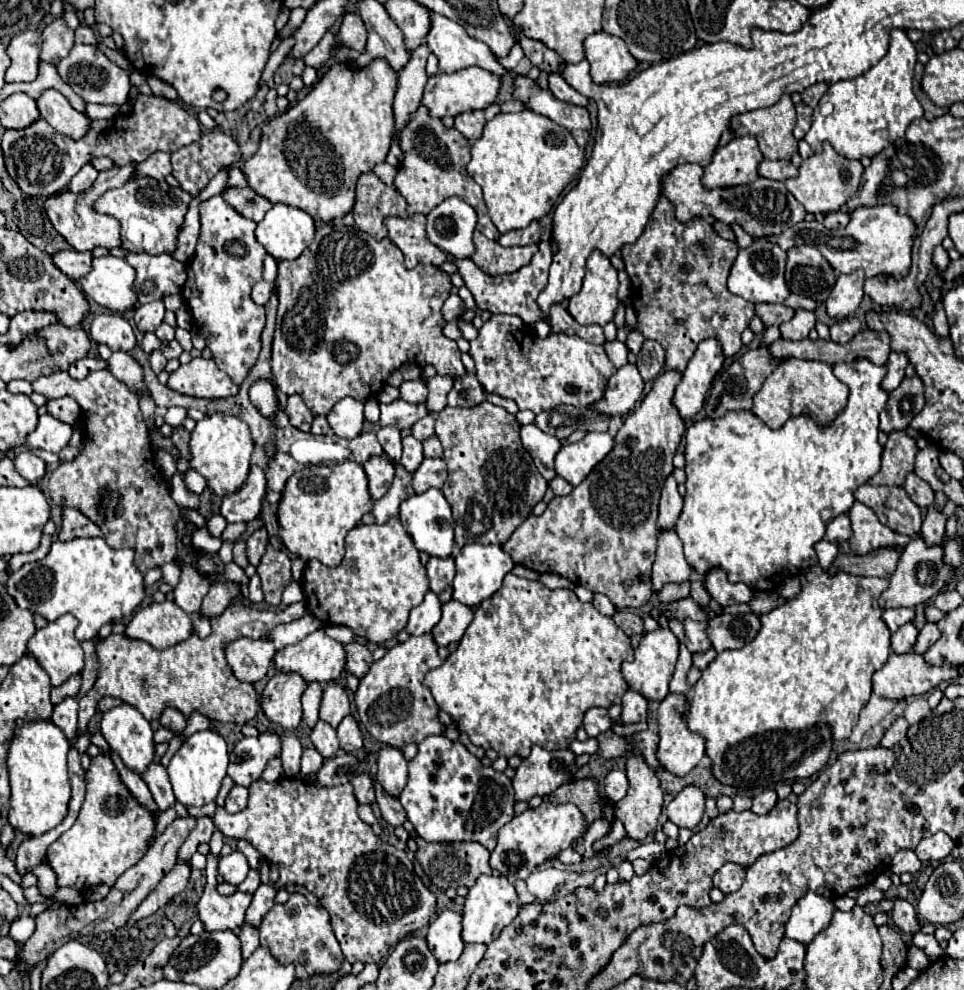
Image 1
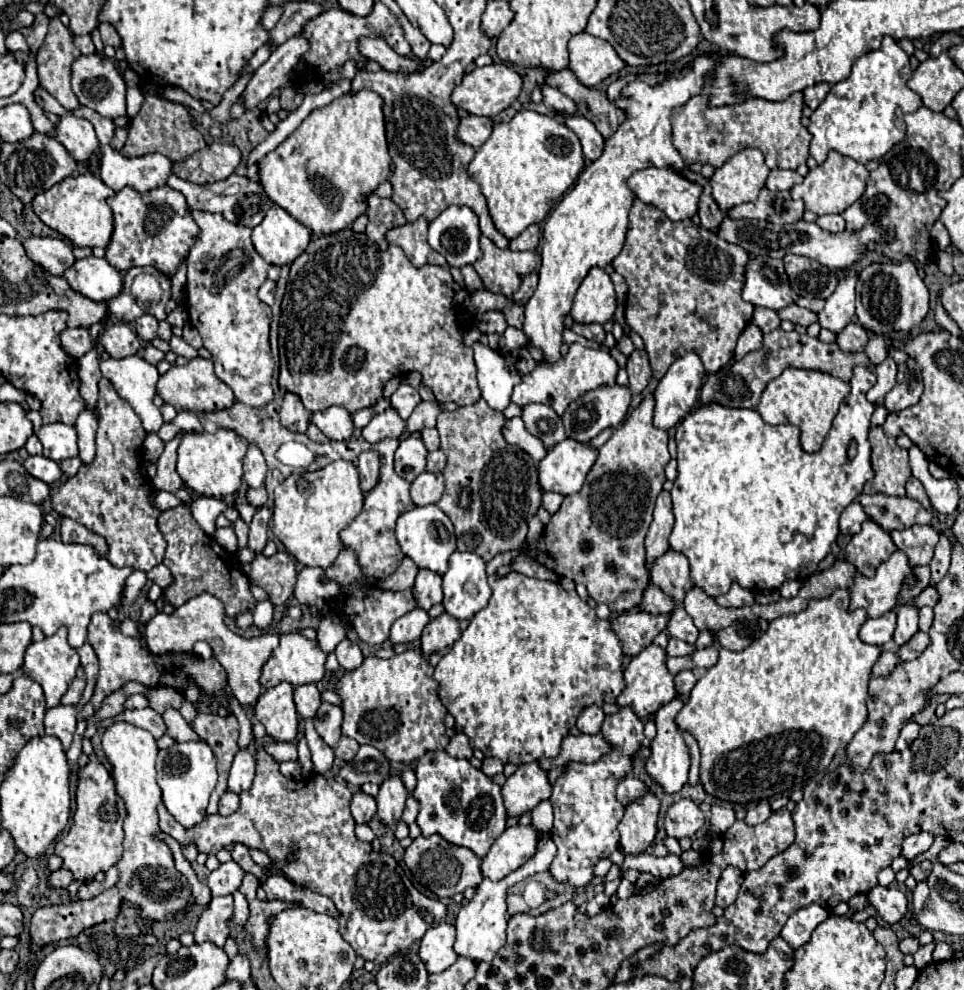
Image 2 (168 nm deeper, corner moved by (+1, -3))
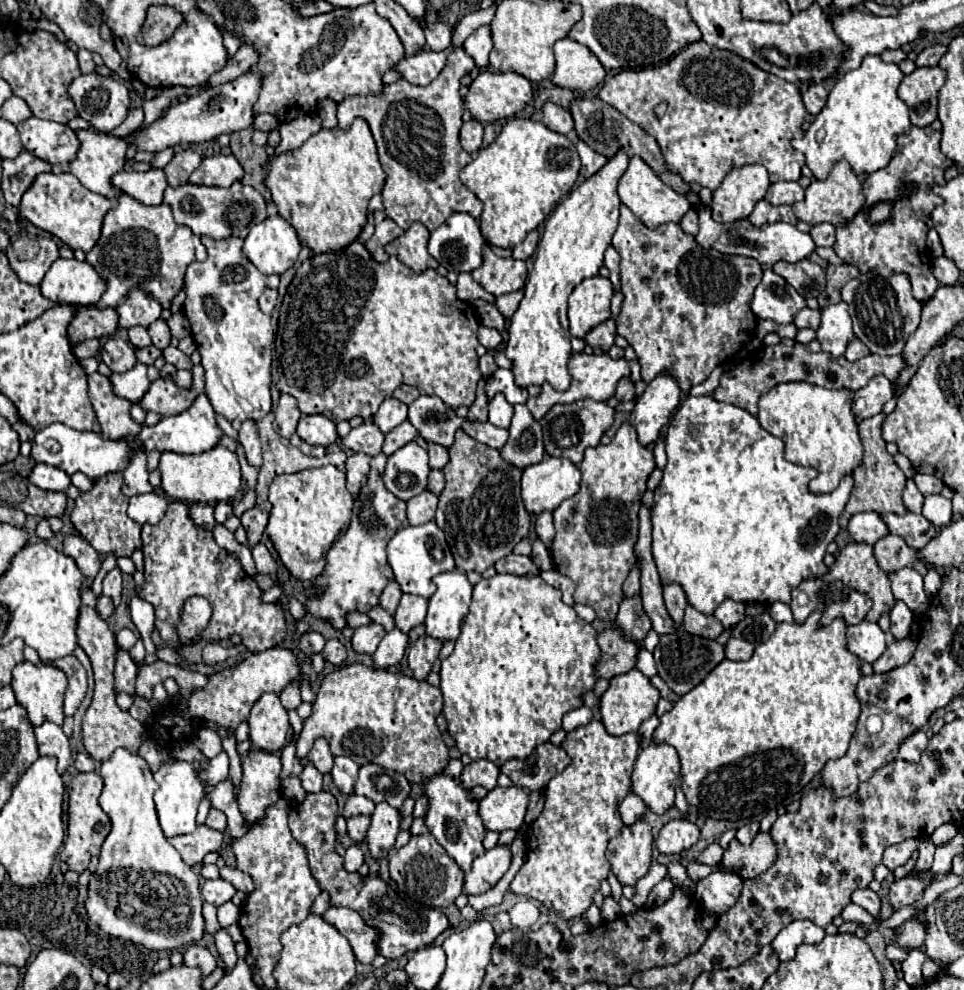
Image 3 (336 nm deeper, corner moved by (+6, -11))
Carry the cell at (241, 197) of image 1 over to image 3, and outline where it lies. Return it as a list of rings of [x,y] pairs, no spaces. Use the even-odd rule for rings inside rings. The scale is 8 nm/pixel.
[[[233,182],[229,188],[215,188],[215,186],[195,186],[195,184],[183,184],[177,188],[167,186],[165,190],[165,204],[171,206],[173,216],[177,224],[189,226],[193,234],[197,236],[211,236],[211,238],[245,238],[251,230],[251,226],[259,224],[267,218],[267,208],[263,196],[241,182]]]

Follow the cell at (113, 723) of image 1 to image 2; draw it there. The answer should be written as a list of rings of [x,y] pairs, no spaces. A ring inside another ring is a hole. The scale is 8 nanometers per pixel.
[[[116,722],[106,728],[102,736],[102,748],[112,764],[112,776],[116,780],[116,794],[126,804],[124,820],[124,852],[118,860],[118,882],[116,888],[124,902],[138,908],[138,918],[146,922],[168,922],[176,916],[186,914],[194,904],[194,896],[188,880],[174,868],[174,858],[164,840],[158,838],[158,804],[160,786],[156,784],[156,754],[158,746],[150,732],[132,726],[128,722]]]

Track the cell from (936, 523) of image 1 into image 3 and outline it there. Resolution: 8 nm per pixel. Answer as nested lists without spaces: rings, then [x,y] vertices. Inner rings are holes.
[[[887,534],[879,542],[873,544],[873,550],[879,560],[879,566],[885,572],[897,572],[901,568],[913,568],[921,576],[925,576],[925,572],[927,572],[925,562],[921,558],[917,558],[919,550],[909,548],[909,544],[905,544],[905,540],[901,540],[901,536]]]

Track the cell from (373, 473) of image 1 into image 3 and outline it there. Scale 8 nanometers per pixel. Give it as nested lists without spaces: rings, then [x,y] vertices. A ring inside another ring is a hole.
[[[351,454],[347,458],[347,488],[353,496],[357,496],[367,482],[369,462],[371,462],[371,456],[367,454]]]

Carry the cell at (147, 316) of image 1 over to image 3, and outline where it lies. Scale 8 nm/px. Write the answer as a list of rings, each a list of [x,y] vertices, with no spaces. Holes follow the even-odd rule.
[[[133,326],[133,328],[129,328],[129,342],[131,342],[135,348],[151,346],[151,338],[149,338],[149,334],[147,334],[147,328],[143,328],[143,326]]]

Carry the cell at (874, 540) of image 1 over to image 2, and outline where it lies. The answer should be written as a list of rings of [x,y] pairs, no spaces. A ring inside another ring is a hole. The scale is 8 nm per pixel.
[[[866,520],[862,530],[852,536],[846,546],[844,558],[856,566],[856,570],[870,578],[870,568],[878,568],[878,564],[886,562],[896,552],[894,542],[888,532],[882,530],[876,522]]]

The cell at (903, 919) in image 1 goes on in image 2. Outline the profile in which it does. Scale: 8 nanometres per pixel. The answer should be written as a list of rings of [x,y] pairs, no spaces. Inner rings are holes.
[[[876,886],[876,888],[872,888],[866,896],[868,896],[870,906],[872,906],[872,908],[878,912],[878,916],[880,916],[884,922],[888,922],[888,924],[898,922],[898,920],[906,914],[908,902],[906,902],[906,896],[904,896],[900,890]]]

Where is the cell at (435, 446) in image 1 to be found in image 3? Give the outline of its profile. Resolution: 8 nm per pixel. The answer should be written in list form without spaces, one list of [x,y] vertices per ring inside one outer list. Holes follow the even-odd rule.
[[[431,470],[429,472],[429,490],[431,492],[435,492],[435,494],[439,494],[441,490],[443,490],[443,486],[445,486],[445,478],[443,478],[443,472],[441,470]]]

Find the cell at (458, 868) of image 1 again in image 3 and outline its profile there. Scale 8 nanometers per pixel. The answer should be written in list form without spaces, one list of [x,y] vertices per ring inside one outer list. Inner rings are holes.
[[[433,834],[413,836],[401,850],[393,850],[389,856],[391,870],[405,872],[405,892],[413,902],[433,908],[447,908],[459,894],[463,894],[465,872],[457,868],[457,862],[447,856],[447,852],[437,844]]]

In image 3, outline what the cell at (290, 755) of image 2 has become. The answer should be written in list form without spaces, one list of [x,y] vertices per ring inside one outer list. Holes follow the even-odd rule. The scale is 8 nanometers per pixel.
[[[365,664],[341,666],[323,678],[323,684],[317,692],[317,700],[313,702],[313,714],[305,720],[303,732],[297,740],[297,758],[303,760],[311,750],[313,740],[325,736],[331,744],[333,756],[341,756],[341,754],[349,756],[359,766],[375,762],[383,768],[399,770],[403,776],[407,774],[407,778],[409,774],[411,778],[429,778],[431,774],[443,772],[445,766],[449,764],[449,748],[445,746],[441,732],[435,724],[435,716],[441,712],[441,706],[443,706],[441,690],[427,684],[425,680],[415,680],[413,676],[399,674],[399,672],[393,674],[387,670],[369,668]]]

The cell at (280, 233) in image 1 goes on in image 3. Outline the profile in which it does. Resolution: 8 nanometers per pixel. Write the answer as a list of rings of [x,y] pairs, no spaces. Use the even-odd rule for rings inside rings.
[[[269,216],[267,220],[255,224],[243,246],[243,254],[265,276],[289,270],[297,262],[299,250],[301,242],[297,232],[281,216]]]

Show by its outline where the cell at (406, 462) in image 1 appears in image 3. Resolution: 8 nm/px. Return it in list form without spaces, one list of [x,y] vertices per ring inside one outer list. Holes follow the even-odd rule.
[[[417,442],[405,444],[387,460],[387,468],[383,472],[385,486],[405,502],[421,494],[427,488],[427,474],[431,470],[427,460],[427,450]]]

